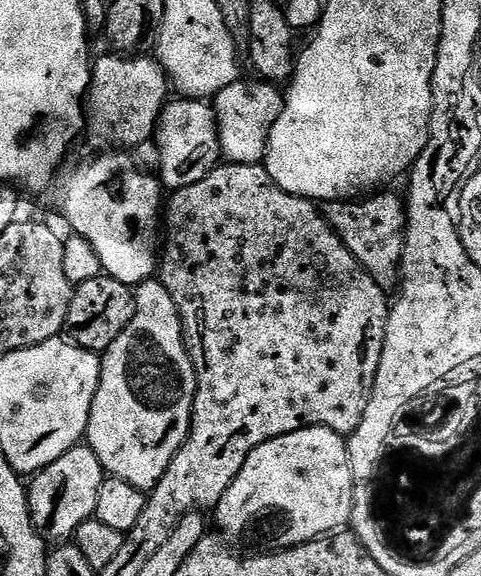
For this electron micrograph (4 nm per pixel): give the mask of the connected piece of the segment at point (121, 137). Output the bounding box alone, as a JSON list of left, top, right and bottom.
[86,52,170,148]

